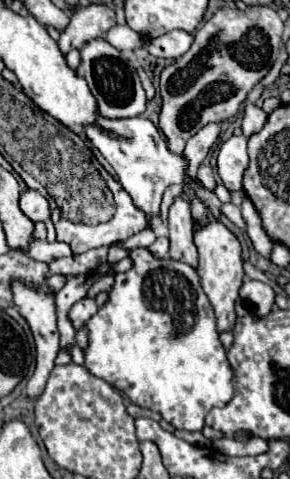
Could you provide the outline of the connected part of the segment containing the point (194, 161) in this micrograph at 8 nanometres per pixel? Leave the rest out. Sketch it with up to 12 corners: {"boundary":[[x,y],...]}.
{"boundary":[[203,126],[187,140],[183,156],[189,160],[189,176],[219,138],[221,126]]}

